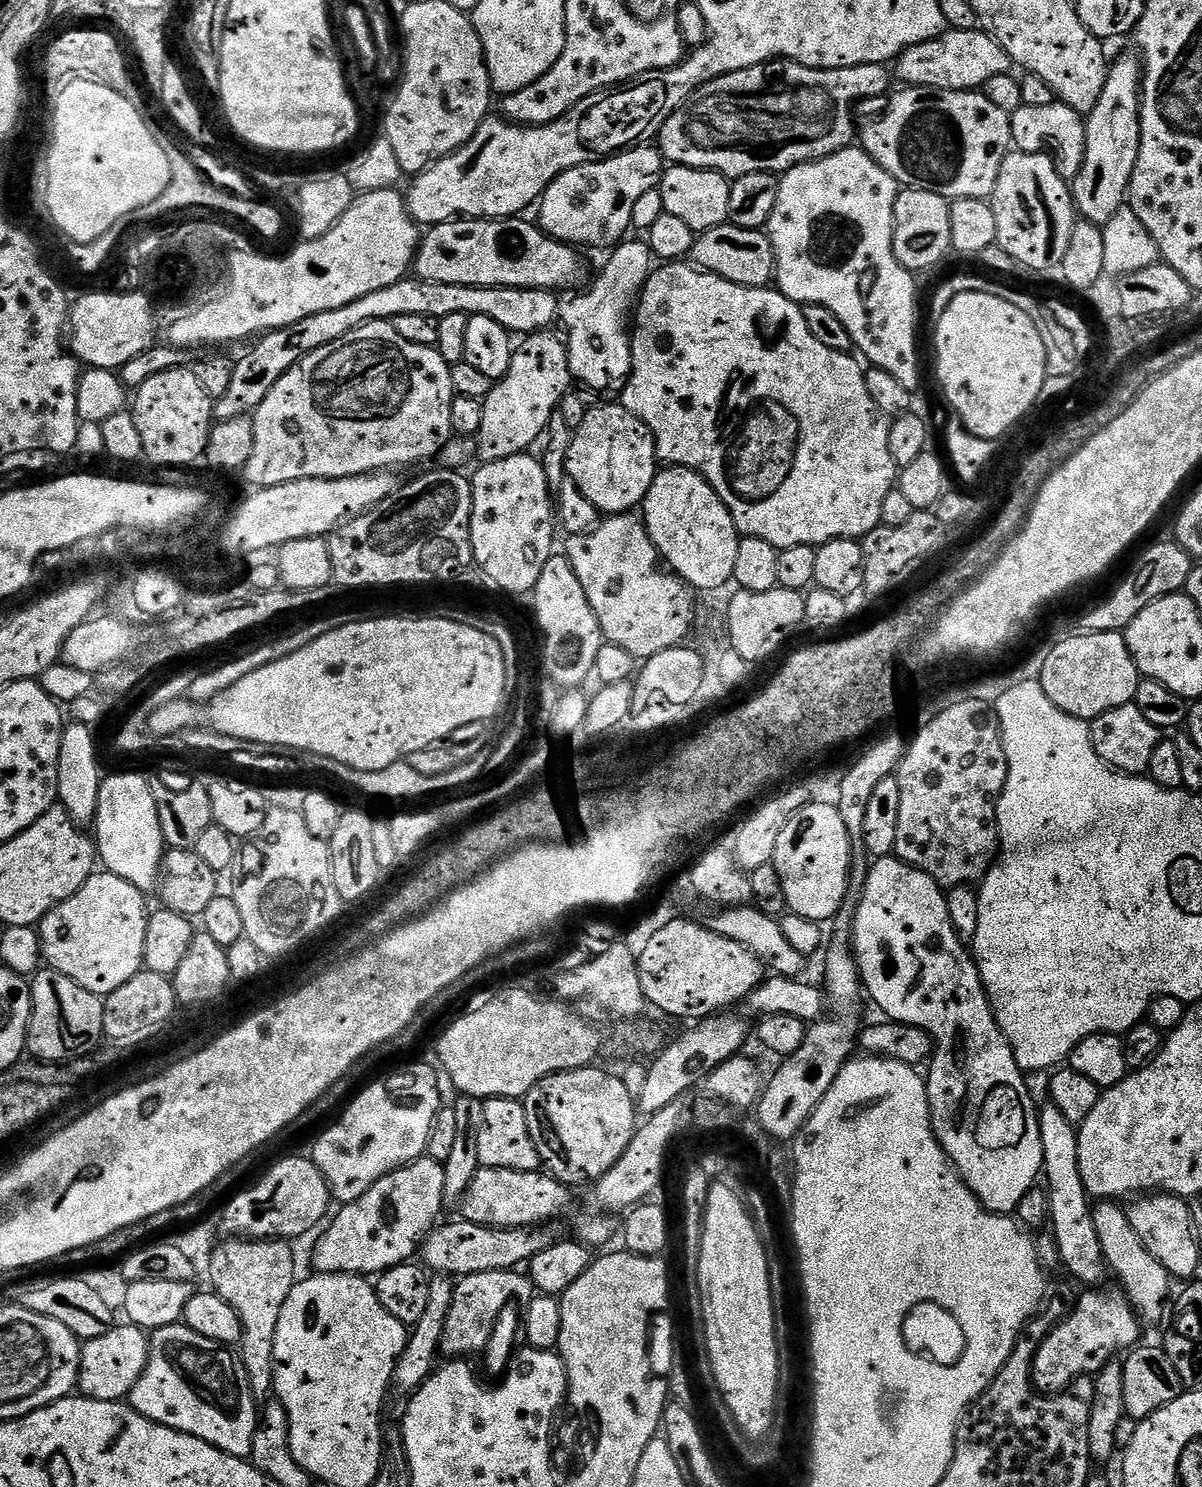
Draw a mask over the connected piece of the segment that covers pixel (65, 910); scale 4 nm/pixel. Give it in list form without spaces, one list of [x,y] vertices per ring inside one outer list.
[[[107,870],[97,871],[85,882],[82,890],[78,890],[78,894],[54,906],[54,910],[50,910],[40,921],[40,951],[47,967],[66,974],[66,978],[78,982],[78,986],[101,998],[118,990],[118,986],[126,986],[126,982],[144,968],[146,926],[150,915],[150,907],[144,900],[147,900],[145,893],[126,882],[126,878],[118,878],[118,874]]]

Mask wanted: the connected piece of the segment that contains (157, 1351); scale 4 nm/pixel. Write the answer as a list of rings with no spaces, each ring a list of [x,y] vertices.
[[[183,1322],[155,1329],[150,1336],[146,1370],[132,1387],[132,1409],[156,1424],[202,1438],[226,1454],[251,1457],[258,1401],[252,1395],[244,1365],[228,1352],[225,1345],[194,1334]]]

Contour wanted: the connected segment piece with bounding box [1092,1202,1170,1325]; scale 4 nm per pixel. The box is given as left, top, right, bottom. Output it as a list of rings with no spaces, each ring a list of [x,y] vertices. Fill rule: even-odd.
[[[1116,1202],[1097,1203],[1092,1209],[1094,1230],[1098,1230],[1098,1242],[1102,1242],[1102,1254],[1111,1275],[1120,1279],[1119,1287],[1123,1295],[1128,1297],[1129,1304],[1135,1308],[1137,1316],[1145,1325],[1156,1324],[1164,1316],[1170,1277],[1162,1262],[1158,1262],[1158,1258],[1154,1258],[1154,1254],[1150,1254],[1150,1250],[1142,1246],[1142,1238],[1138,1238],[1134,1226],[1130,1226],[1127,1211],[1123,1207],[1119,1208],[1120,1206]]]

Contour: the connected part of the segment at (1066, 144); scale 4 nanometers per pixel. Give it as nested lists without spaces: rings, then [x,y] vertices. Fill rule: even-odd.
[[[1054,103],[1050,106],[1026,106],[1011,113],[1012,142],[1019,151],[1030,154],[1049,156],[1058,170],[1058,174],[1069,182],[1080,173],[1084,161],[1086,134],[1084,133],[1085,117],[1075,112],[1068,104]]]

